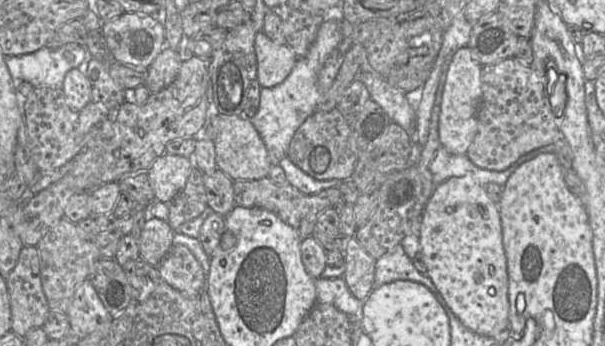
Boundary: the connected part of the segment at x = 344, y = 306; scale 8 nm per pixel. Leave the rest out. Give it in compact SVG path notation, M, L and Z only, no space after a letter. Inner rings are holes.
M343 277L336 279L316 279L317 302L331 304L338 310L353 316L362 307L363 302L355 298L347 287Z

